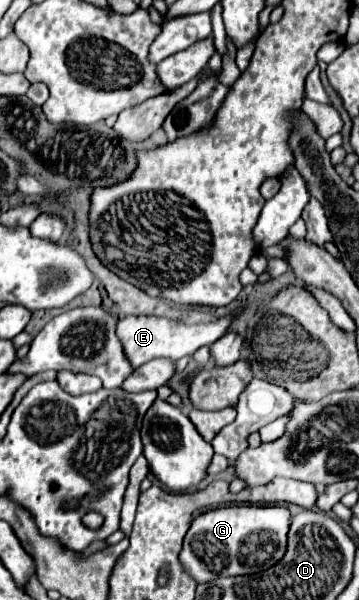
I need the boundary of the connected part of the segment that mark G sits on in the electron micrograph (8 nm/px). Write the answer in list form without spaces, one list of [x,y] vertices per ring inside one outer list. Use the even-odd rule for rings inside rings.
[[[224,506],[208,510],[194,518],[180,552],[182,568],[198,584],[212,582],[220,576],[240,576],[266,570],[282,558],[290,512],[286,506]]]

